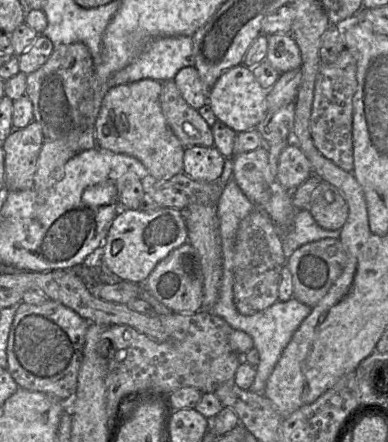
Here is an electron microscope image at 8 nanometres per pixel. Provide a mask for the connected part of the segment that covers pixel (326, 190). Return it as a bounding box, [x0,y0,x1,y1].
[309,181,349,230]

